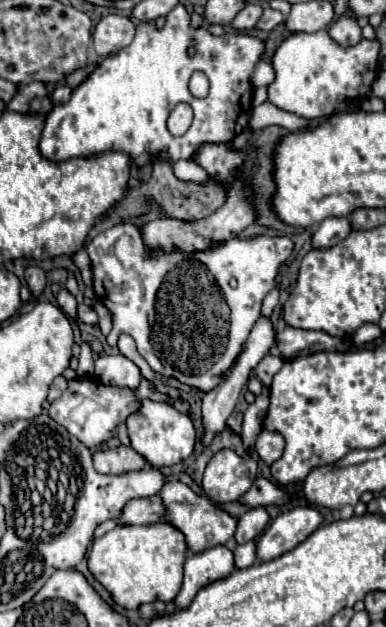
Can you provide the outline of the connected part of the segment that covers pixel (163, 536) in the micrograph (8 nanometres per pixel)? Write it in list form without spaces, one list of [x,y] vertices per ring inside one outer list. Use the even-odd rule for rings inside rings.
[[[157,522],[149,526],[115,526],[101,538],[93,540],[87,566],[93,578],[103,584],[113,602],[125,610],[137,610],[141,604],[155,600],[171,602],[183,580],[185,538],[171,524]]]

